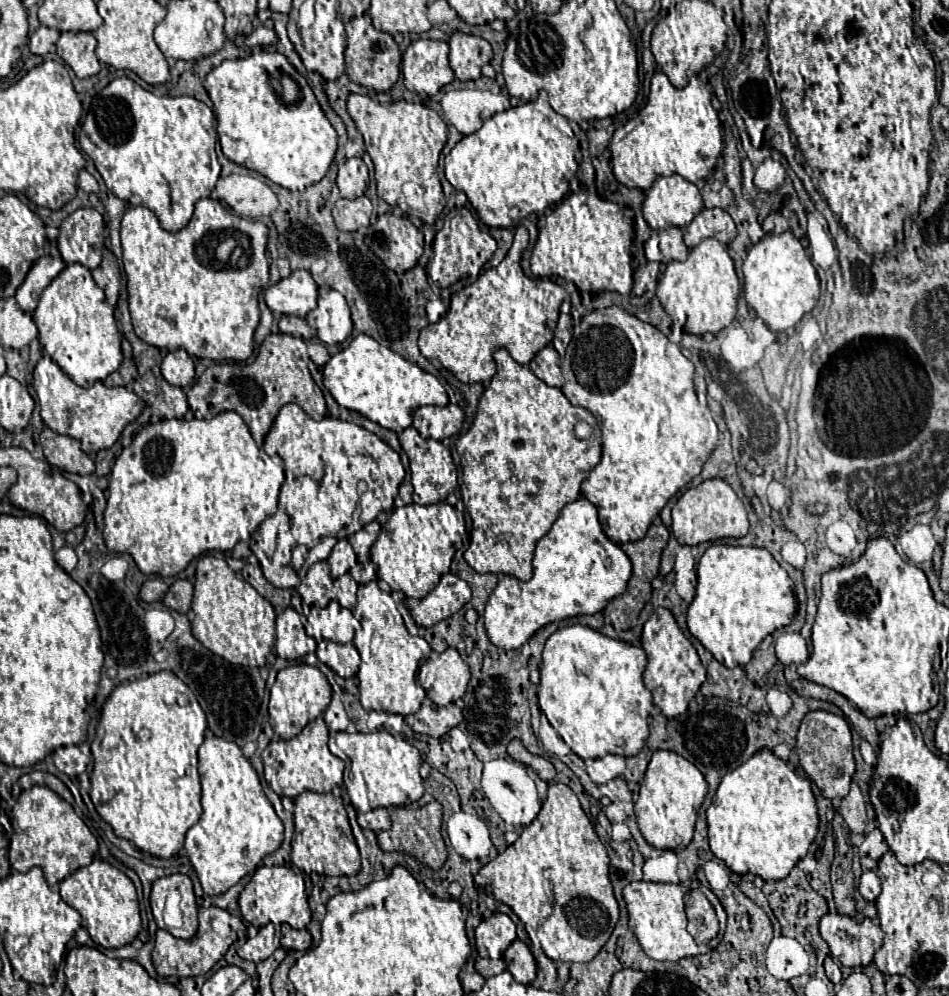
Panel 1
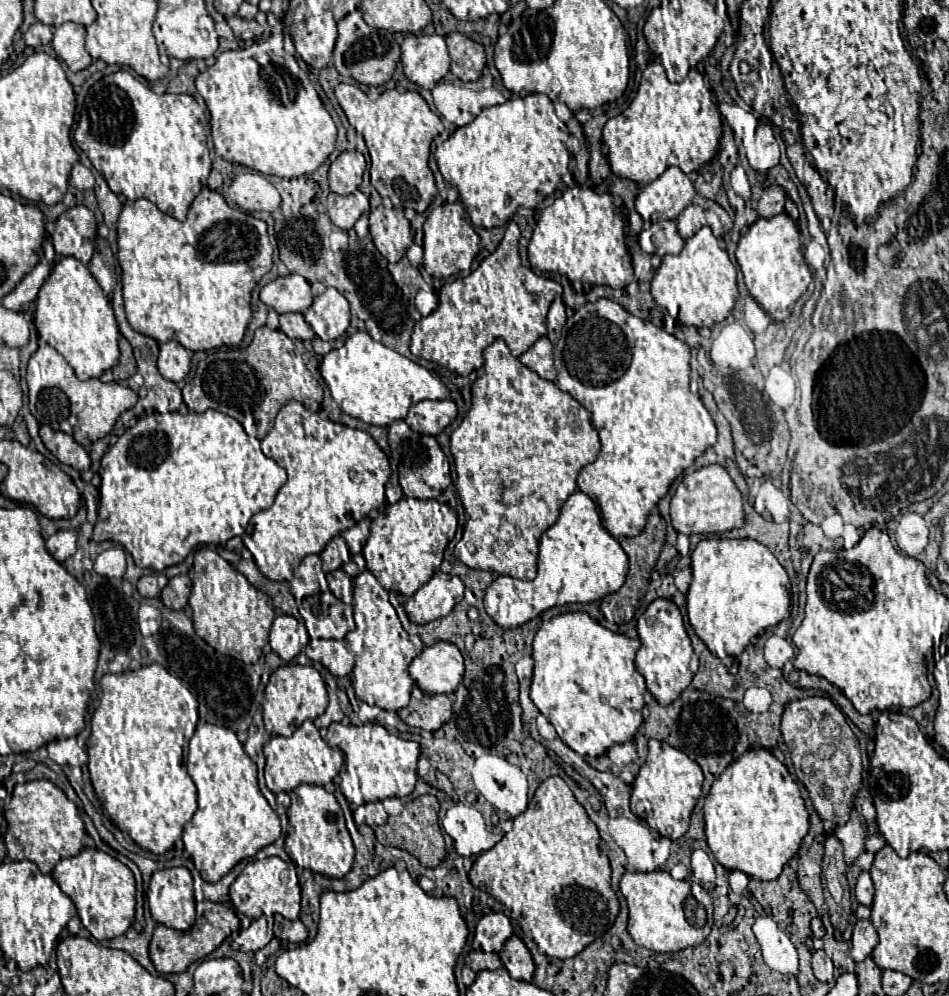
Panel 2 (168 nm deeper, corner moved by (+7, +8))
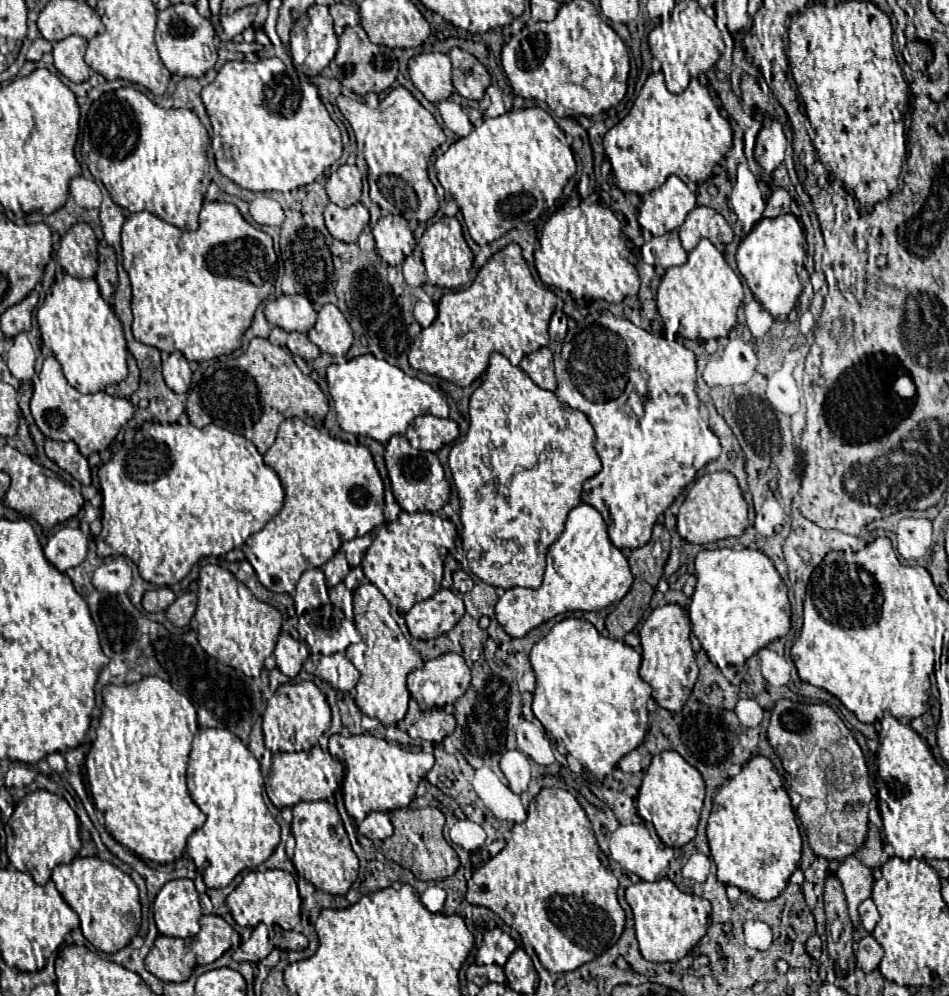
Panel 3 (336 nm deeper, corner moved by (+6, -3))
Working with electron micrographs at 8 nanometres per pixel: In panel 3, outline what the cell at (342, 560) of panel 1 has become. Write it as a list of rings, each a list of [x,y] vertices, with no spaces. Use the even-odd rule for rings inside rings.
[[[338,551],[330,561],[324,563],[322,571],[324,571],[324,575],[326,575],[326,585],[328,585],[328,587],[334,587],[336,583],[340,583],[340,581],[348,575],[350,565],[348,565],[344,553]]]

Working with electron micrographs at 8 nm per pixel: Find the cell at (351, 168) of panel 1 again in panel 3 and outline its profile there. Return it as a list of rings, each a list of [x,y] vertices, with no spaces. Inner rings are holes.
[[[340,165],[326,183],[326,193],[338,207],[348,207],[360,201],[362,175],[356,165]]]

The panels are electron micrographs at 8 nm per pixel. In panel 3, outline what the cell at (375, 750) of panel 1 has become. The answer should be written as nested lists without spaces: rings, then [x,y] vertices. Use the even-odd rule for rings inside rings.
[[[334,735],[330,737],[330,753],[336,753],[338,761],[344,765],[344,803],[356,821],[362,821],[370,811],[386,813],[408,807],[416,795],[418,783],[434,765],[430,753],[410,753],[374,735]]]

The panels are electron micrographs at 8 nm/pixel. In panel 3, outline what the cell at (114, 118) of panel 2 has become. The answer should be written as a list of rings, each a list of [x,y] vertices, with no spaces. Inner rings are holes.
[[[128,85],[104,93],[92,103],[88,111],[88,127],[90,133],[84,135],[80,147],[82,161],[88,165],[92,177],[104,183],[116,205],[128,209],[130,213],[146,209],[182,231],[198,229],[198,213],[202,209],[208,185],[204,169],[208,163],[206,149],[210,145],[210,137],[196,113],[190,109],[162,109],[154,105],[142,91]]]

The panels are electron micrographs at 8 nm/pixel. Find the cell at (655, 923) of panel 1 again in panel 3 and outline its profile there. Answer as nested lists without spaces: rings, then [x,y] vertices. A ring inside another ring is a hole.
[[[668,877],[654,883],[640,881],[630,885],[626,889],[626,901],[632,907],[636,939],[646,961],[680,961],[708,931],[710,903],[702,897],[680,891]]]

